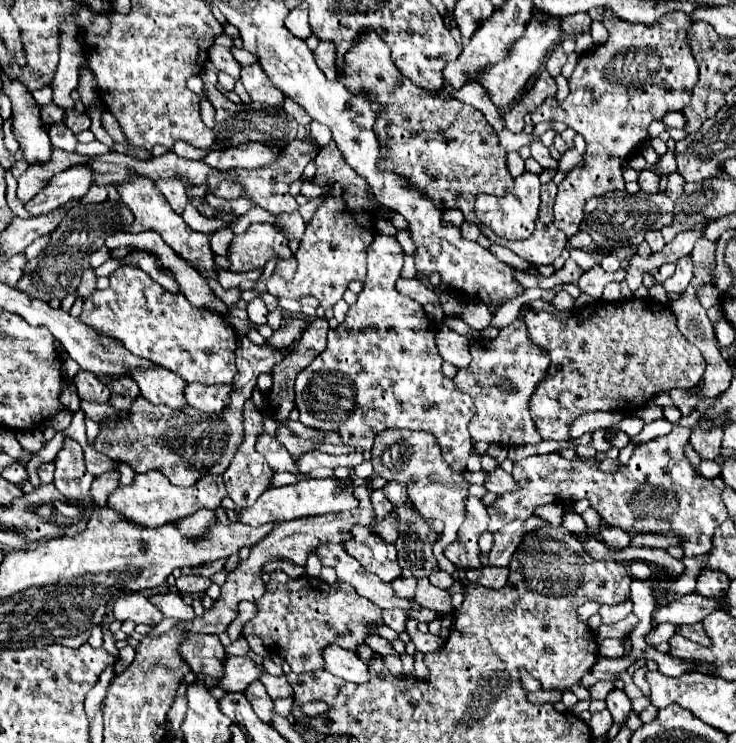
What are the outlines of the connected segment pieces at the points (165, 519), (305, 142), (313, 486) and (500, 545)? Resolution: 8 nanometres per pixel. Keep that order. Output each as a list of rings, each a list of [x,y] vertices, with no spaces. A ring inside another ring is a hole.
[[[144,473],[136,475],[132,485],[120,487],[108,497],[108,507],[124,513],[124,517],[136,521],[136,525],[164,525],[170,521],[178,521],[186,515],[192,515],[194,511],[206,507],[206,509],[218,509],[224,493],[224,481],[222,475],[206,475],[202,477],[194,487],[174,487],[162,473]]]
[[[312,137],[294,139],[292,143],[288,143],[284,147],[284,151],[280,153],[280,157],[274,163],[270,163],[266,167],[258,167],[258,169],[234,169],[234,171],[228,171],[228,173],[218,173],[216,171],[216,173],[212,173],[208,177],[208,185],[214,191],[222,181],[234,181],[234,183],[242,185],[242,189],[244,189],[242,197],[252,199],[256,203],[256,207],[262,207],[262,209],[270,211],[272,215],[292,213],[292,211],[298,209],[298,203],[296,203],[294,197],[288,195],[288,189],[290,189],[290,185],[294,181],[298,181],[302,177],[302,171],[304,171],[306,163],[314,159],[316,151],[318,151],[318,145],[316,145],[316,141]]]
[[[308,479],[308,481],[298,481],[294,485],[278,487],[278,489],[266,489],[258,501],[242,509],[238,515],[240,523],[246,523],[250,527],[260,527],[266,523],[280,523],[280,521],[290,521],[296,517],[306,517],[306,515],[324,515],[324,513],[340,513],[358,507],[358,499],[352,495],[354,483],[352,479]]]
[[[532,515],[526,521],[516,519],[516,521],[504,525],[502,529],[498,529],[494,533],[494,545],[492,545],[492,551],[488,553],[488,563],[496,565],[496,567],[506,567],[510,563],[514,551],[522,543],[524,535],[544,529],[544,527],[550,527],[550,523],[546,519],[540,519],[538,515]]]

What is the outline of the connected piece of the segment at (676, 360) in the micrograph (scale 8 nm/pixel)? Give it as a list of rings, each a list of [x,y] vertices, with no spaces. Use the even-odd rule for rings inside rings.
[[[652,297],[646,299],[620,299],[620,301],[592,301],[586,307],[578,307],[566,321],[556,321],[546,311],[530,309],[524,315],[528,337],[534,345],[544,349],[550,357],[546,377],[536,385],[530,397],[532,421],[546,441],[568,441],[570,425],[590,411],[636,411],[658,393],[668,393],[674,387],[692,389],[698,385],[704,373],[704,357],[698,347],[690,345],[686,337],[676,329],[676,315]]]

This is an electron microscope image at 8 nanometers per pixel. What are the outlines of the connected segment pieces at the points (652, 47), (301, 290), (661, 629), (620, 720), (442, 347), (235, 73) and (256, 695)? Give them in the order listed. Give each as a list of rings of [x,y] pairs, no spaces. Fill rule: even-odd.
[[[604,7],[602,23],[608,30],[608,41],[604,45],[588,49],[580,57],[568,81],[568,97],[560,103],[556,101],[556,97],[550,97],[548,101],[544,101],[544,105],[524,117],[528,125],[558,119],[580,133],[586,141],[582,165],[576,165],[566,173],[564,181],[558,185],[558,195],[554,203],[554,225],[568,237],[580,231],[580,221],[584,217],[582,209],[588,199],[602,197],[608,191],[624,189],[622,165],[634,151],[638,151],[638,145],[646,141],[648,123],[652,119],[664,117],[668,111],[682,111],[692,95],[692,87],[698,81],[698,65],[692,57],[690,41],[686,35],[686,29],[690,25],[687,14],[681,11],[666,13],[654,25],[640,25],[620,19],[612,9]],[[630,51],[654,53],[660,57],[660,67],[650,73],[650,77],[646,77],[640,87],[628,85],[628,75],[638,67],[638,63],[626,63],[626,55],[616,57],[617,54],[628,54]],[[608,77],[620,77],[620,81],[624,83],[612,81]]]
[[[330,141],[320,149],[316,157],[316,175],[314,183],[324,187],[322,203],[318,205],[312,221],[306,227],[306,233],[296,251],[298,269],[290,281],[284,281],[280,275],[272,275],[266,283],[268,293],[276,297],[302,299],[314,295],[324,309],[332,309],[348,289],[348,283],[354,279],[364,279],[367,273],[366,250],[374,239],[374,217],[392,221],[392,209],[386,209],[370,193],[368,183],[344,161],[336,143]]]
[[[660,623],[656,631],[652,631],[646,639],[648,645],[656,645],[656,643],[662,643],[662,641],[668,641],[674,633],[678,633],[678,627],[680,625],[672,625],[672,623]]]
[[[614,689],[614,691],[608,695],[606,703],[608,703],[608,709],[610,709],[612,717],[614,717],[614,723],[616,723],[616,725],[624,725],[626,719],[628,719],[628,713],[632,711],[630,699],[626,697],[626,693],[620,691],[620,689]]]
[[[440,325],[440,329],[436,331],[436,343],[438,343],[438,351],[442,355],[444,361],[456,365],[456,367],[468,367],[472,357],[468,353],[468,339],[454,333],[450,327]]]
[[[214,45],[214,47],[210,49],[210,61],[216,65],[218,71],[224,71],[224,73],[232,75],[234,79],[240,79],[242,65],[232,57],[232,51],[230,51],[230,49],[220,47],[220,45]]]
[[[254,681],[250,683],[250,687],[246,689],[244,693],[248,697],[248,701],[252,703],[254,707],[254,713],[264,721],[264,723],[270,723],[272,725],[272,719],[274,719],[274,703],[272,703],[272,697],[266,693],[266,687],[262,685],[262,681]]]

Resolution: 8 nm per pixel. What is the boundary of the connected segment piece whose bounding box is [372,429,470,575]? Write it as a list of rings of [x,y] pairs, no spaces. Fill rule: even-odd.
[[[386,429],[386,431],[378,433],[374,447],[372,447],[372,465],[374,465],[374,473],[378,477],[406,485],[408,497],[414,503],[420,503],[414,507],[422,517],[444,521],[446,529],[442,533],[442,539],[434,545],[434,555],[438,559],[440,569],[446,571],[448,575],[454,575],[456,567],[442,553],[444,553],[446,545],[450,545],[456,539],[456,531],[466,519],[464,501],[468,497],[468,487],[470,487],[470,483],[464,479],[466,469],[454,471],[444,461],[442,449],[434,435],[430,435],[426,431],[408,431],[408,429]]]

